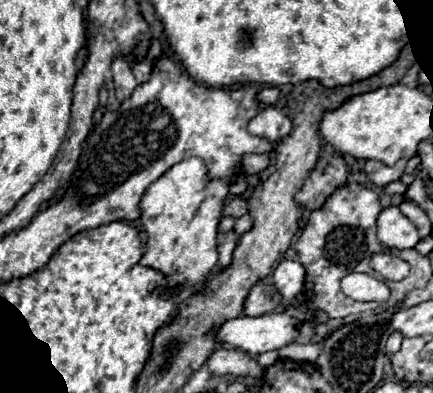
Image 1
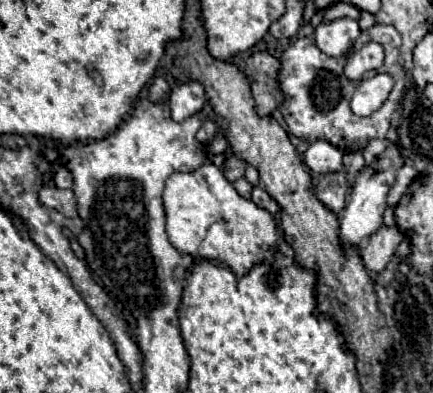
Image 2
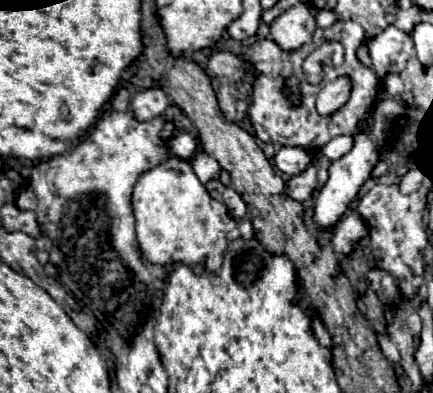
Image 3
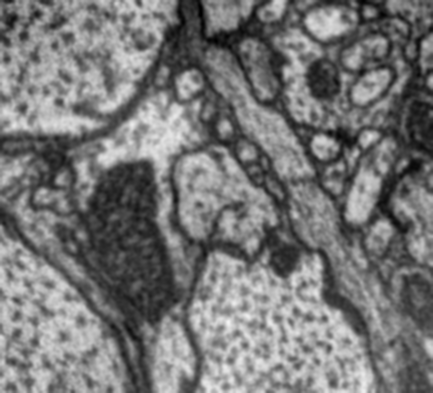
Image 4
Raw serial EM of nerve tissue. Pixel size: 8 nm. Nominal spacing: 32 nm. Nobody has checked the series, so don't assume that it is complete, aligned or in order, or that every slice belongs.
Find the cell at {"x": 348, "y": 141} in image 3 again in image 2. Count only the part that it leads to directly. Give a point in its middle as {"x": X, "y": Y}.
{"x": 374, "y": 147}

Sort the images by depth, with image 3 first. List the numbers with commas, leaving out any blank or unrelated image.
3, 4, 2, 1

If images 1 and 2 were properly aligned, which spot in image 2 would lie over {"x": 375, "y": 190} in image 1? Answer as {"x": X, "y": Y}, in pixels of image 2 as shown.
{"x": 297, "y": 38}

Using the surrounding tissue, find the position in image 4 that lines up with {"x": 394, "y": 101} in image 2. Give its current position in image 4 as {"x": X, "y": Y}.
{"x": 394, "y": 93}

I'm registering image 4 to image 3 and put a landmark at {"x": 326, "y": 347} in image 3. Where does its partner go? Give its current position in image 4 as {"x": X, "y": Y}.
{"x": 362, "y": 333}

